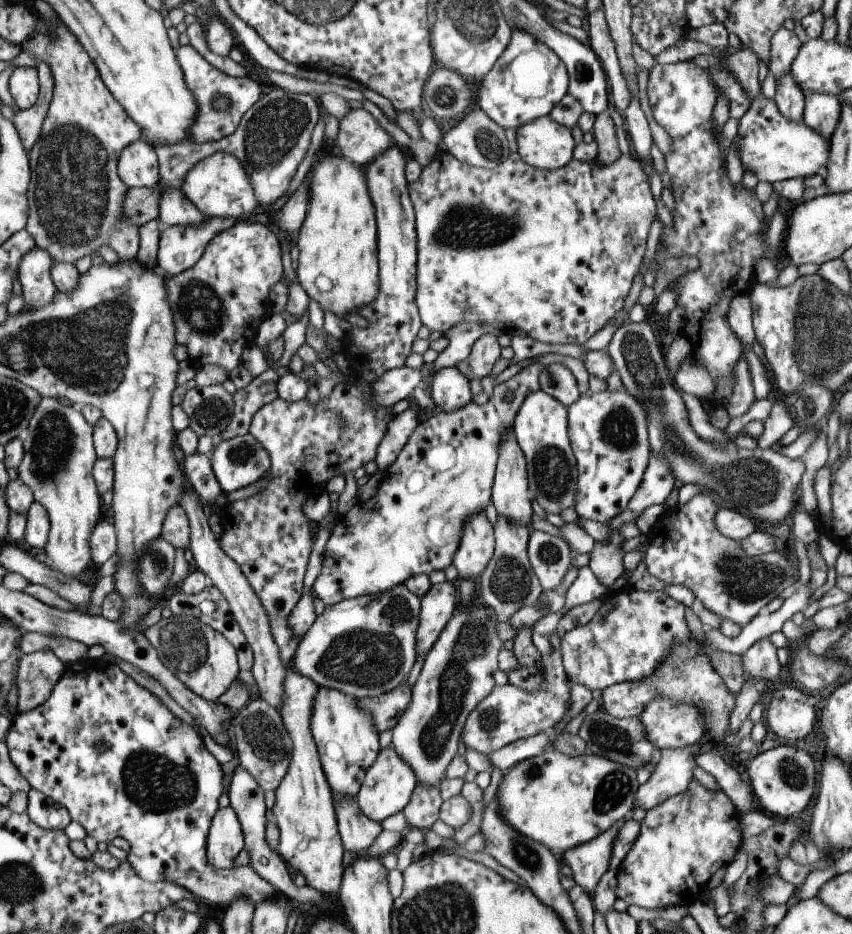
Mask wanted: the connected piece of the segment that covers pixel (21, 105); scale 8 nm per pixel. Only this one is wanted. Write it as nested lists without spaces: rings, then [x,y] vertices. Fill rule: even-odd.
[[[17,67],[9,76],[9,94],[18,110],[29,109],[39,96],[36,68]]]

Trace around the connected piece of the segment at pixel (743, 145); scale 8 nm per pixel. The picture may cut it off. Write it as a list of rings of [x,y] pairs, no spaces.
[[[759,92],[748,104],[745,105],[742,116],[737,124],[737,156],[744,170],[755,174],[757,181],[782,182],[788,179],[805,179],[809,176],[822,173],[829,158],[829,140],[811,130],[803,120],[793,122],[788,120],[775,106],[774,100],[768,100]]]

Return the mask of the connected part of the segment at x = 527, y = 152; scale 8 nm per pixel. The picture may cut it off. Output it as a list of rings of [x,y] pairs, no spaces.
[[[548,116],[516,130],[517,154],[525,164],[540,170],[557,170],[572,159],[575,140],[571,131]]]

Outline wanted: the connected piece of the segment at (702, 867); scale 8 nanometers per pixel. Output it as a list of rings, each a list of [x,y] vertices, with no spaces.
[[[691,780],[685,792],[675,794],[645,812],[640,821],[639,834],[617,870],[615,898],[622,900],[627,907],[635,905],[653,910],[672,906],[689,907],[693,902],[702,899],[707,892],[709,878],[716,870],[728,865],[741,846],[739,820],[739,813],[721,789],[711,792],[705,790],[697,780]]]

